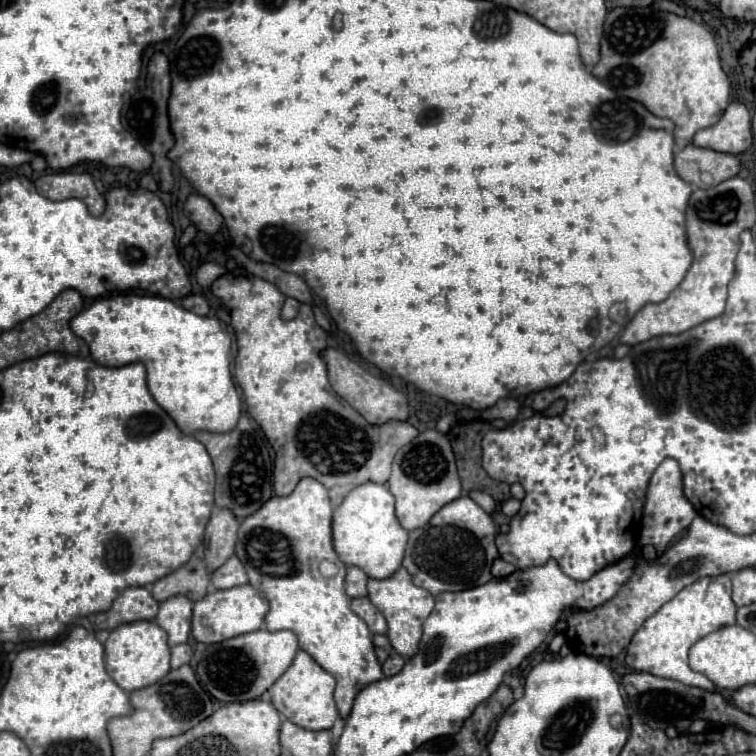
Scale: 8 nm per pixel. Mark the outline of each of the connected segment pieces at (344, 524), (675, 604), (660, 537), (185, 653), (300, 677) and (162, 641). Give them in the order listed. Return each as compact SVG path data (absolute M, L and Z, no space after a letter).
M363 483L345 497L333 513L333 545L345 565L355 565L373 579L387 579L401 567L407 531L395 517L395 499L385 485Z
M717 575L717 577L703 577L695 581L693 585L687 585L679 595L675 595L669 603L665 603L655 615L651 615L641 629L635 633L627 647L627 665L635 671L645 671L657 677L675 679L693 687L703 687L707 691L715 691L713 683L689 667L689 649L709 635L711 631L717 631L721 627L735 625L735 603L731 601L731 579L729 575Z
M665 459L653 473L649 487L647 487L647 497L645 497L645 507L643 507L643 527L639 535L639 545L653 545L658 557L667 548L667 543L683 529L689 527L697 511L693 505L687 501L683 493L683 475L679 469L679 463L675 459Z
M183 643L183 645L175 645L175 647L171 649L171 669L189 663L191 657L193 657L193 649L191 649L191 645L187 645L187 643Z
M299 651L291 667L273 683L273 687L269 689L269 695L271 695L275 709L285 719L289 719L291 723L303 729L321 731L321 729L331 729L335 719L339 717L333 691L335 691L335 677L329 675L321 665L317 665L311 659L311 655L307 655L305 651Z
M135 621L119 625L109 633L109 639L105 641L105 667L115 683L127 693L157 683L159 679L163 679L163 675L169 673L167 633L155 621Z

